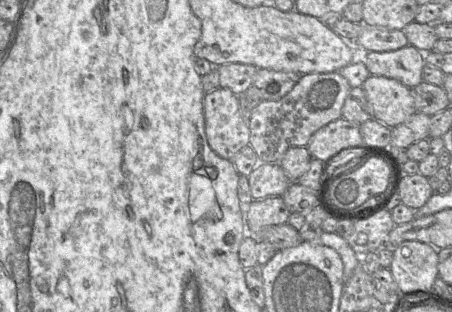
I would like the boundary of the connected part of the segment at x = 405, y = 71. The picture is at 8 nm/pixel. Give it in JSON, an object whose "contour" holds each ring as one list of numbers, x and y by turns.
{"contour":[[355,41,354,62,363,62,370,75,395,79,410,89,423,82,425,56,411,45,394,51,366,52]]}

